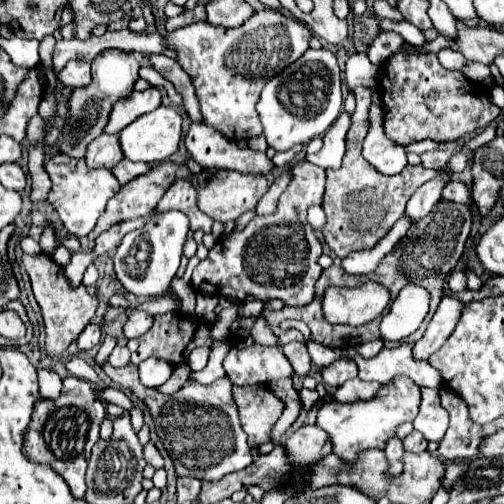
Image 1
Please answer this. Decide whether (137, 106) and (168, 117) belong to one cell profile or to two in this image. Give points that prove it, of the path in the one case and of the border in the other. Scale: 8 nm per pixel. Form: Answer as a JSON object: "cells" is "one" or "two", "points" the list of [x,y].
{"cells":"two","points":[[118,135],[125,126],[134,122],[137,118],[143,117],[143,114],[153,112],[153,110],[156,110],[161,105]]}

